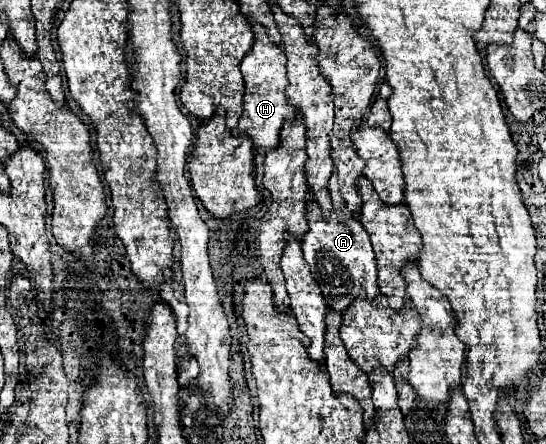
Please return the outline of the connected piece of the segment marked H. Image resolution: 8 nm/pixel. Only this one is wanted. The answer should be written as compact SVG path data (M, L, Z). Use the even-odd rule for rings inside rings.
M253 23L255 43L251 51L241 61L241 73L245 79L245 97L243 97L243 115L239 125L231 131L235 137L245 133L253 141L255 151L271 151L281 145L281 129L287 121L295 119L295 109L285 99L287 73L285 73L285 53L281 47L273 45L259 23Z

